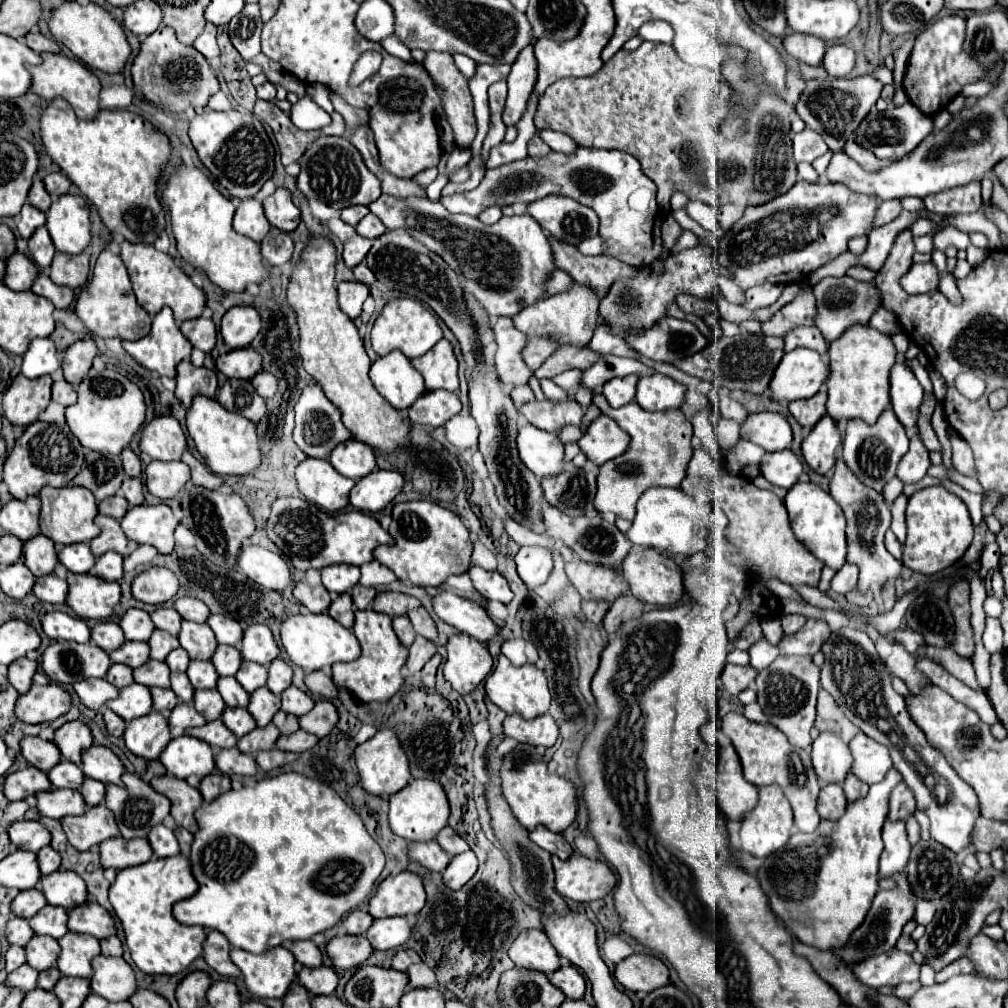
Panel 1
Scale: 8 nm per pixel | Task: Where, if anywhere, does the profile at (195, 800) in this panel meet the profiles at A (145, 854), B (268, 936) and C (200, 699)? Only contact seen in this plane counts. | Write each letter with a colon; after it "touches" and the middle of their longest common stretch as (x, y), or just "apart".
A: apart
B: touches (196, 819)
C: apart

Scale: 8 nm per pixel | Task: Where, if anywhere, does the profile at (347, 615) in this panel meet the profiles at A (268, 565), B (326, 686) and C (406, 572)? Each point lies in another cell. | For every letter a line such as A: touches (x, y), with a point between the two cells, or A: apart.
A: apart
B: apart
C: apart

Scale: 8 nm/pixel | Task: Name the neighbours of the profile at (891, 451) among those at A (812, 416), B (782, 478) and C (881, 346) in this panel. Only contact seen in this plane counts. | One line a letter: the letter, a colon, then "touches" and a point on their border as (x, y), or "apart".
A: apart
B: apart
C: touches (866, 421)

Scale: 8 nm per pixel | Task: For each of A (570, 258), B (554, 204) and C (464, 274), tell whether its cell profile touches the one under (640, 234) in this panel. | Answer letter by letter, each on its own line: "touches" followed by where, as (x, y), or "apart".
A: touches (620, 261)
B: touches (573, 199)
C: touches (448, 211)

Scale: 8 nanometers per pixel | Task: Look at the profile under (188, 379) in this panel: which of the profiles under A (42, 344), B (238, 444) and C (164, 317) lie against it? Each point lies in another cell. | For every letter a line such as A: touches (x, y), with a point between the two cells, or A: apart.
A: apart
B: touches (201, 395)
C: touches (177, 365)

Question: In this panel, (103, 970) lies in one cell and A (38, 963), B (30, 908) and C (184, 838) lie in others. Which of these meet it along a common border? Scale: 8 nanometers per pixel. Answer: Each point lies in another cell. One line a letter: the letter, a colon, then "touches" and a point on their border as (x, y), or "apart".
A: apart
B: apart
C: apart

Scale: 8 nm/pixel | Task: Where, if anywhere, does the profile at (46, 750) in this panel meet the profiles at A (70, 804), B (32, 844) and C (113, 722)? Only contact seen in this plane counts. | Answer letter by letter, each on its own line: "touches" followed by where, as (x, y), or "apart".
A: apart
B: apart
C: apart

